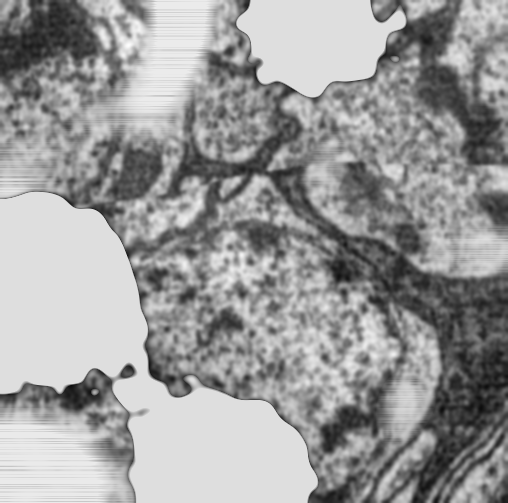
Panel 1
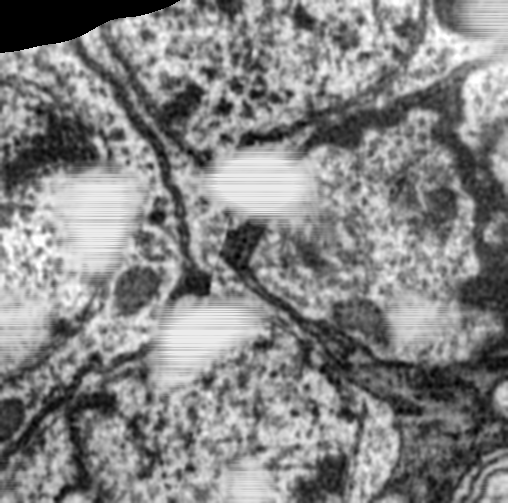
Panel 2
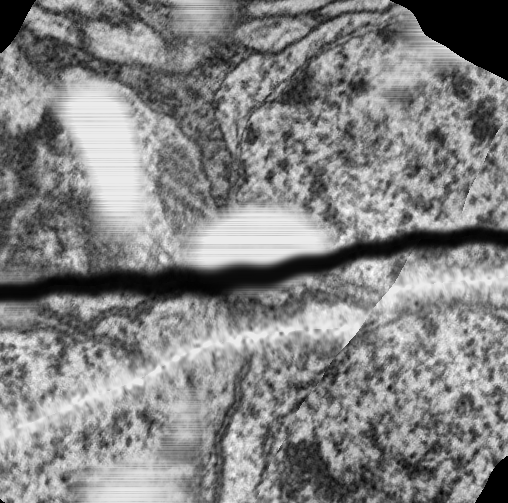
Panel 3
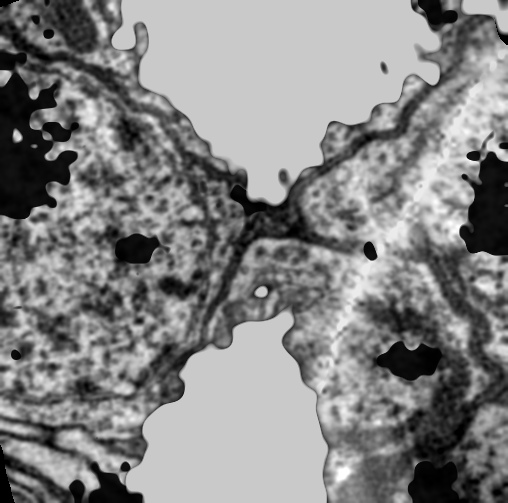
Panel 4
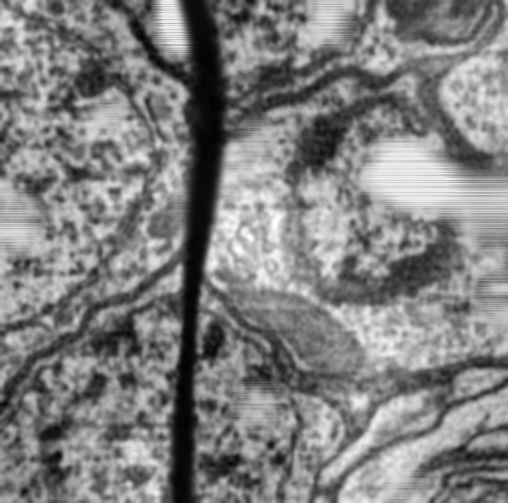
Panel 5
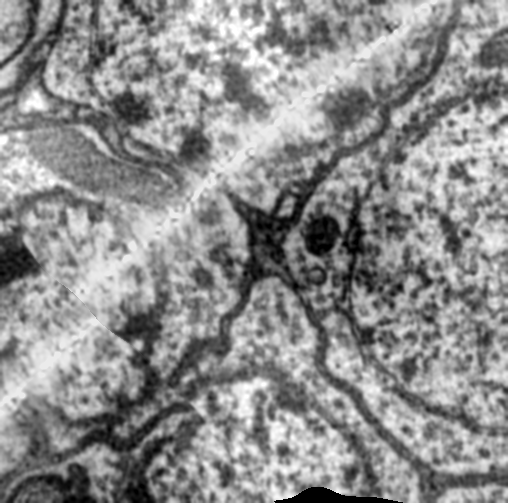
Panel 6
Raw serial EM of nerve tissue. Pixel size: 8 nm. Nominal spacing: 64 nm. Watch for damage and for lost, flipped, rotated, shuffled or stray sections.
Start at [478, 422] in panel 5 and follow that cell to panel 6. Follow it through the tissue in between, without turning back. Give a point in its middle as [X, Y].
[1, 34]

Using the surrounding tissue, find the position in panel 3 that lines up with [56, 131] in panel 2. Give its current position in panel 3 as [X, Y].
[310, 488]

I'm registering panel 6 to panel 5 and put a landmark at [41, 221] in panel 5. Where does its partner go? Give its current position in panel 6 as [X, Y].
[442, 215]

